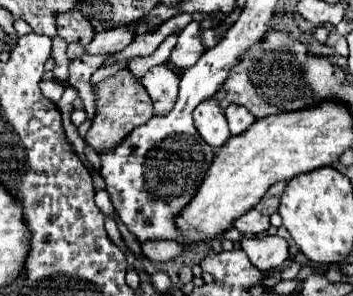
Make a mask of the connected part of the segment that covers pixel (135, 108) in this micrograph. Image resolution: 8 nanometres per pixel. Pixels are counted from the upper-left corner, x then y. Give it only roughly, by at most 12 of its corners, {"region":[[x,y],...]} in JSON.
{"region":[[129,71],[93,87],[97,113],[85,139],[97,153],[153,117]]}

